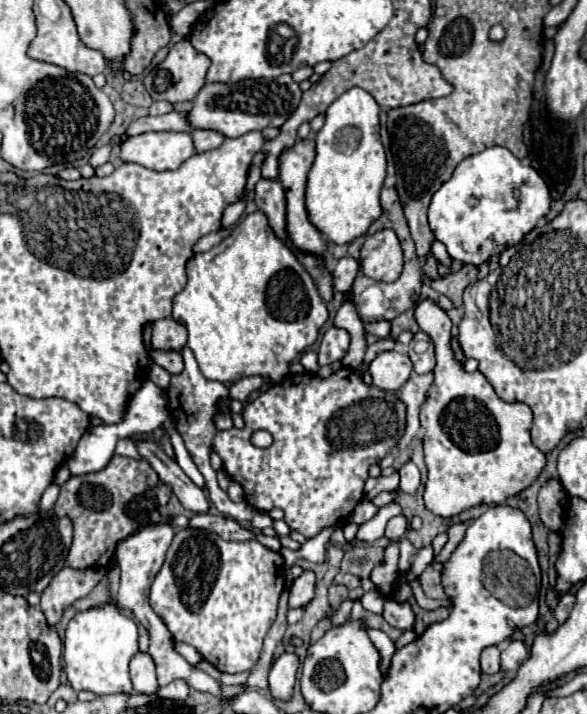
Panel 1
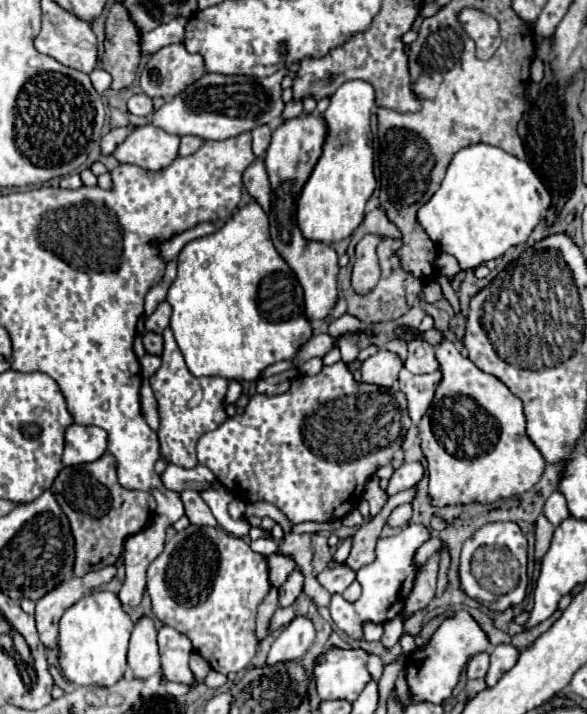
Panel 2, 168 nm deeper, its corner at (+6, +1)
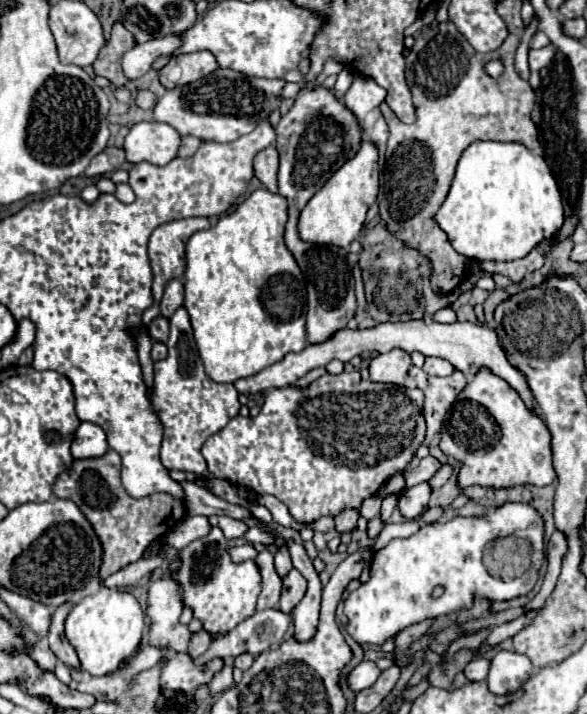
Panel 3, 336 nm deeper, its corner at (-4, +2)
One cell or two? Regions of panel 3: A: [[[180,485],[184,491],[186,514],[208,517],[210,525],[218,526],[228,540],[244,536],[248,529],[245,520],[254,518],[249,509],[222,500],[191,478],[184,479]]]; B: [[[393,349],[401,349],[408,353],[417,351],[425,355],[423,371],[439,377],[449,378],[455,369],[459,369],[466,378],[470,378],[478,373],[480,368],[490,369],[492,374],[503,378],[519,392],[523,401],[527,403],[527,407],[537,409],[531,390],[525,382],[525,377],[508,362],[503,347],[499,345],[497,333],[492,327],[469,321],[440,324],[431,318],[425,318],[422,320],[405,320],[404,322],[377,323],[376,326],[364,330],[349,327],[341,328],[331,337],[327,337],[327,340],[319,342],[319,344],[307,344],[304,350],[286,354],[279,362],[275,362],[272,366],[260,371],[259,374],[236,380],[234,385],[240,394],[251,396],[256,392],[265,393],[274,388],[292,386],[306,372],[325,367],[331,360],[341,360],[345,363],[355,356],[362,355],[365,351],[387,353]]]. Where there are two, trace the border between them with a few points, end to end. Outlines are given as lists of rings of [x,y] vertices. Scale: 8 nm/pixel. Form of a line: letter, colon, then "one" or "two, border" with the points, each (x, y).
A: two, border (207, 516), (210, 514), (223, 514), (244, 522)
B: two, border (426, 357), (428, 355), (443, 357), (456, 368)

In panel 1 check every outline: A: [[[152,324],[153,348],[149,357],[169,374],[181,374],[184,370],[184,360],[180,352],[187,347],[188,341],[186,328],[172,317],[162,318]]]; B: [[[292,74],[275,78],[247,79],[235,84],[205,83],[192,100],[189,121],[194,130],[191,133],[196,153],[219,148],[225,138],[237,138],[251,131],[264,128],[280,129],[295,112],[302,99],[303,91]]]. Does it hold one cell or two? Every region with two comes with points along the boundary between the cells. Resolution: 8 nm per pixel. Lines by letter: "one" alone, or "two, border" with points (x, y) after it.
A: two, border (152, 349), (171, 350), (179, 353)
B: two, border (194, 129), (217, 129), (226, 136)

